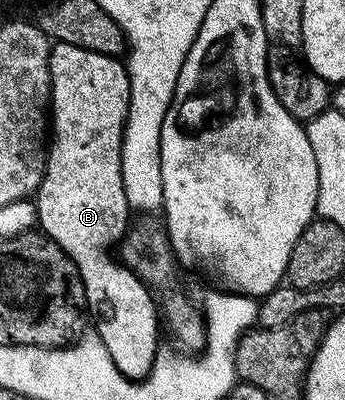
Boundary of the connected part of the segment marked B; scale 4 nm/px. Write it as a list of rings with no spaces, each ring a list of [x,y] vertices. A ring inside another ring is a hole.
[[[55,42],[51,47],[51,108],[49,111],[49,145],[47,148],[47,167],[45,168],[45,176],[39,185],[39,193],[34,195],[35,216],[37,226],[42,233],[56,242],[57,245],[73,260],[77,268],[81,280],[83,281],[83,301],[85,303],[86,313],[89,318],[95,321],[93,326],[94,333],[98,334],[100,340],[103,341],[103,352],[109,356],[109,360],[113,360],[116,374],[121,375],[123,379],[142,380],[147,377],[150,369],[153,368],[154,360],[161,349],[159,343],[159,330],[161,334],[161,310],[155,307],[156,295],[152,293],[146,282],[140,280],[135,275],[134,270],[120,261],[118,257],[111,255],[111,249],[116,249],[117,244],[122,243],[125,235],[128,233],[127,217],[133,210],[132,203],[127,201],[127,193],[125,192],[125,184],[121,176],[121,152],[123,151],[123,129],[127,123],[127,113],[129,112],[129,96],[131,95],[130,85],[123,86],[103,86],[103,82],[98,78],[98,74],[102,72],[105,58],[93,51],[87,51],[83,47],[77,47],[73,44],[65,42]]]

